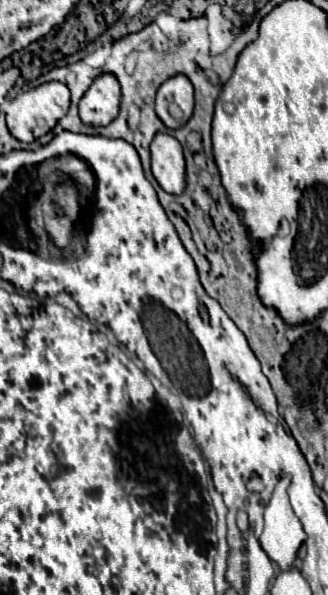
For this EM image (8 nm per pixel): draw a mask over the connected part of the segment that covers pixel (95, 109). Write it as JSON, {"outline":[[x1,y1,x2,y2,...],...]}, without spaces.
{"outline":[[101,74,93,80,89,90,79,102,79,116,89,126,105,126,119,112,121,86,115,74]]}

